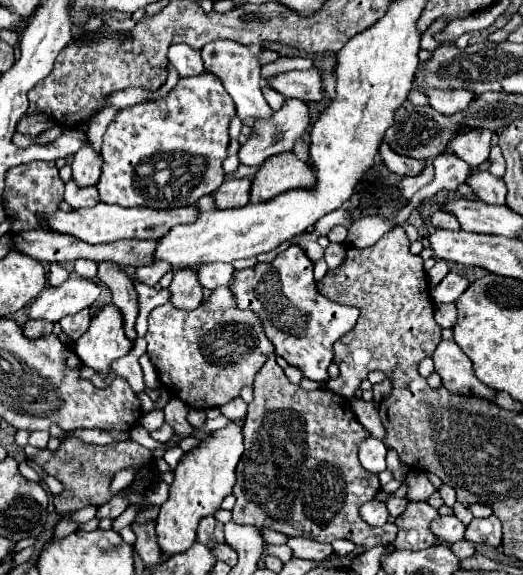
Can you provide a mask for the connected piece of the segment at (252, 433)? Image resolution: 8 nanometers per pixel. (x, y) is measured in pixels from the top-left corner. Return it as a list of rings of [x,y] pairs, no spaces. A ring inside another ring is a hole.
[[[272,353],[264,367],[256,373],[252,389],[254,399],[248,405],[248,415],[244,419],[246,451],[236,467],[236,485],[232,491],[236,497],[232,521],[240,525],[274,529],[286,537],[308,537],[322,543],[350,539],[364,549],[380,543],[390,545],[398,533],[396,525],[370,527],[360,517],[360,505],[374,499],[380,491],[380,481],[378,475],[366,471],[358,461],[358,441],[366,435],[366,431],[350,409],[348,399],[332,391],[304,391],[300,385],[292,385],[278,367],[276,353]]]

